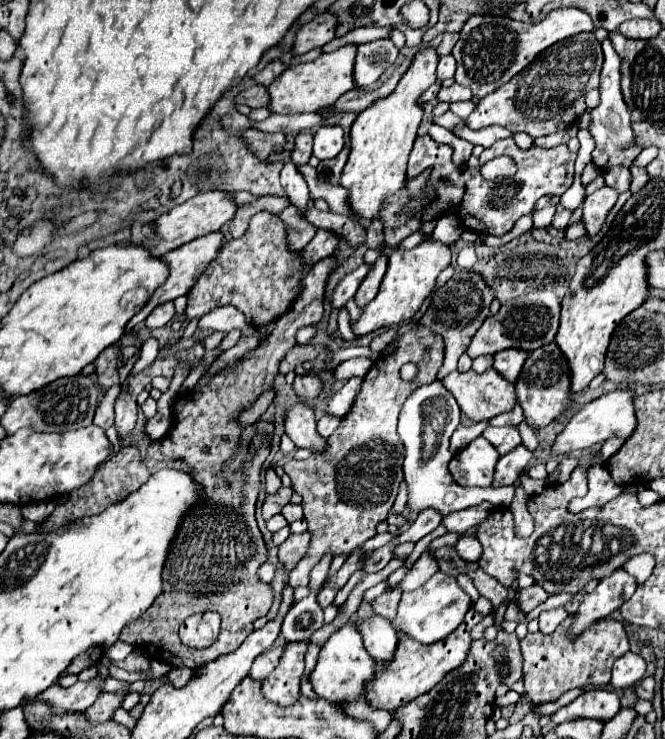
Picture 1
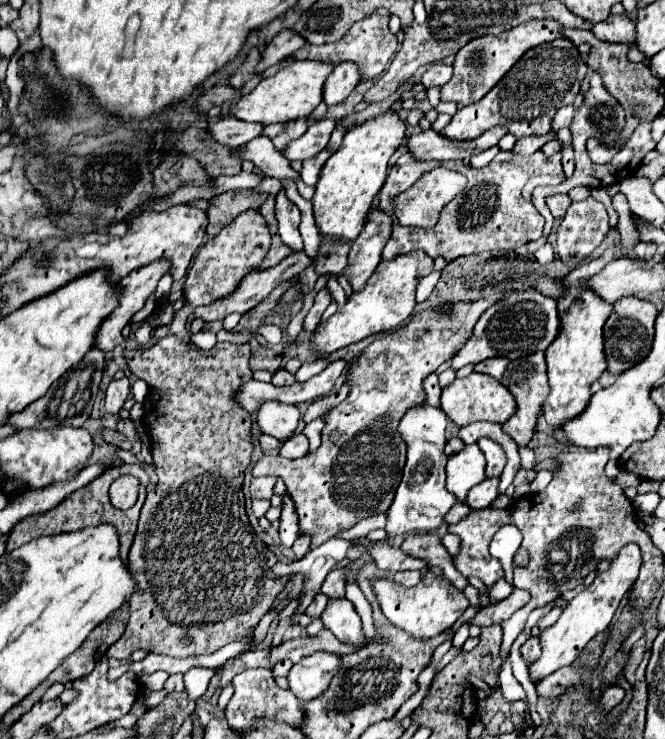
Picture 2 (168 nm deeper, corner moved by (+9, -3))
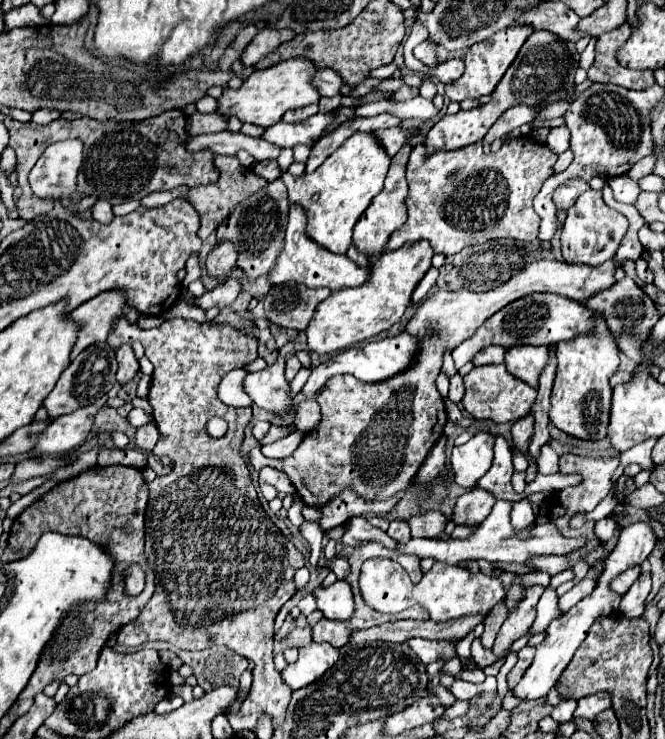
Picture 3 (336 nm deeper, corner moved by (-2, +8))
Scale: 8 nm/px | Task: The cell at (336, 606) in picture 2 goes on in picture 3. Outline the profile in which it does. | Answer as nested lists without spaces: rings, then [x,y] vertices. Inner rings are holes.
[[[336,581],[330,587],[316,587],[314,595],[318,601],[318,609],[326,619],[348,621],[348,617],[352,617],[354,595],[348,581]]]

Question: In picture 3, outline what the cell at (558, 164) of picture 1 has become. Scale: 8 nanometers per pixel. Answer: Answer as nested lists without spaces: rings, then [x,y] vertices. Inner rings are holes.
[[[526,137],[504,141],[498,153],[484,155],[480,143],[472,143],[464,149],[454,151],[438,151],[428,155],[424,147],[416,145],[410,153],[406,166],[406,180],[410,191],[406,197],[408,207],[408,221],[392,233],[388,241],[388,249],[400,249],[404,243],[426,239],[432,243],[436,253],[442,255],[456,255],[468,245],[480,245],[492,239],[520,239],[520,241],[534,241],[540,233],[540,217],[532,207],[532,199],[542,187],[542,181],[552,175],[552,165],[556,163],[558,155],[552,153],[542,143],[532,143]],[[450,173],[458,173],[454,181],[448,181]]]

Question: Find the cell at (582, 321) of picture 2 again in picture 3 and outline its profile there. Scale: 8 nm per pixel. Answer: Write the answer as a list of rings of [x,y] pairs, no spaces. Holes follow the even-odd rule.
[[[596,313],[598,325],[590,335],[574,337],[572,341],[560,341],[556,345],[558,371],[552,389],[552,407],[550,421],[564,433],[580,437],[580,439],[602,439],[606,437],[608,413],[610,413],[610,397],[612,387],[608,385],[610,377],[618,369],[618,349],[608,323]]]

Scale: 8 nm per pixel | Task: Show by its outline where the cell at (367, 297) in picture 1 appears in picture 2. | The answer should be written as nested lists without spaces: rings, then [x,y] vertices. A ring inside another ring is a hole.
[[[377,206],[369,212],[365,228],[353,242],[343,274],[347,276],[355,292],[365,286],[365,280],[369,280],[377,264],[381,262],[381,250],[391,236],[391,224],[391,216]]]

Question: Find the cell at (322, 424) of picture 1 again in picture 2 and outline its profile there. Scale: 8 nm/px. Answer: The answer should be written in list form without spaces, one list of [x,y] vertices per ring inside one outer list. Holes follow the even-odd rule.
[[[297,434],[297,436],[291,436],[289,440],[283,442],[283,448],[279,448],[279,456],[283,458],[301,458],[307,454],[307,448],[309,448],[309,442],[305,438],[305,434]]]

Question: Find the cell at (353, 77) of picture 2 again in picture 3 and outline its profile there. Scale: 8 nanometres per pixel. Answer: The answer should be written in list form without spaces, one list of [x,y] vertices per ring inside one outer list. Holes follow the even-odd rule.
[[[320,69],[318,75],[314,77],[314,85],[320,89],[322,97],[334,97],[340,93],[344,79],[340,79],[340,73],[332,69]]]

